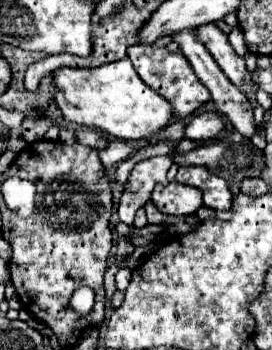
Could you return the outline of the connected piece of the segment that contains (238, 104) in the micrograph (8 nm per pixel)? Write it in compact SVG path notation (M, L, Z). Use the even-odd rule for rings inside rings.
M182 30L182 32L178 32L178 34L172 34L170 38L180 46L180 52L182 52L182 54L188 58L188 62L192 64L192 68L194 68L198 80L210 90L216 108L232 122L232 126L234 126L240 134L244 134L246 138L252 138L252 136L254 136L254 130L256 130L256 124L254 124L252 106L250 106L248 98L246 98L236 86L232 86L232 82L228 82L228 78L226 78L224 72L218 68L218 64L214 62L214 58L208 54L208 50L204 48L204 44L194 36L194 30Z

